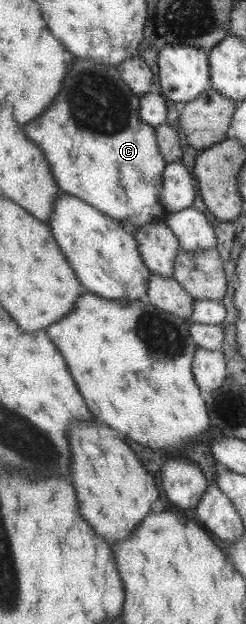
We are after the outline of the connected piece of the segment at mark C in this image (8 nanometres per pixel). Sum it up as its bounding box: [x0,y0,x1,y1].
[22,60,167,232]

